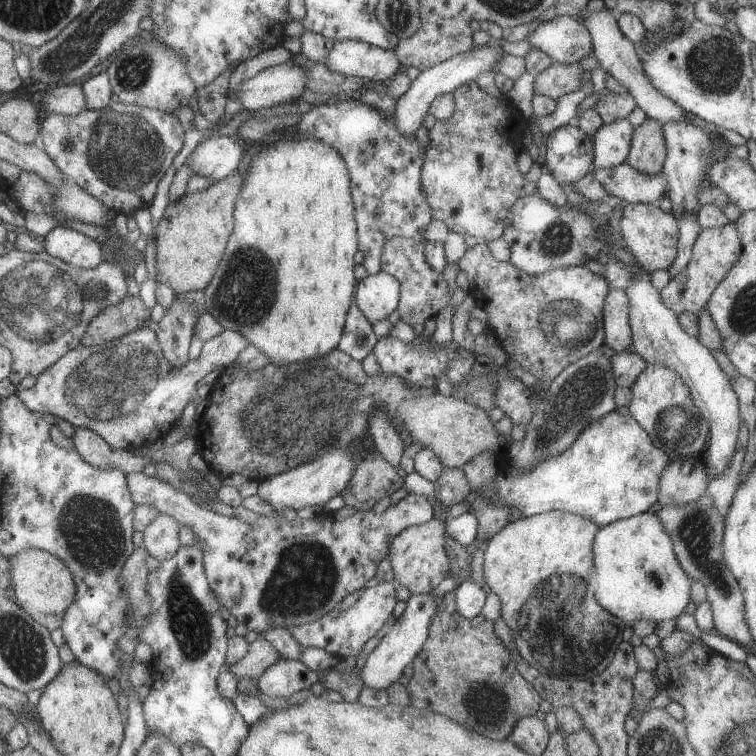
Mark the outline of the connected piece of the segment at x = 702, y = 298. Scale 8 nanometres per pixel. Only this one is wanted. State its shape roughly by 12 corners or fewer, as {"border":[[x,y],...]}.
{"border":[[732,222],[701,229],[659,290],[676,315],[705,309],[741,254]]}

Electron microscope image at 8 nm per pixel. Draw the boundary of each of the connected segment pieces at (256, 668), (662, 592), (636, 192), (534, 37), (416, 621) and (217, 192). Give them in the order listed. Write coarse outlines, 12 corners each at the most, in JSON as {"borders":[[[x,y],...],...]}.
{"borders":[[[262,636],[228,669],[239,679],[259,678],[281,658]],[[656,514],[599,527],[594,600],[676,619],[689,578]],[[624,162],[591,176],[626,203],[654,203],[667,180],[641,174]],[[543,21],[526,41],[559,64],[592,50],[583,22]],[[409,597],[367,654],[366,687],[385,690],[421,650],[439,602]],[[235,170],[167,203],[157,283],[202,291],[234,227]]]}

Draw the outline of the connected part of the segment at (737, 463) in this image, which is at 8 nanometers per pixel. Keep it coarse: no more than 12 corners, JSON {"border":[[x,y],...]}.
{"border":[[736,449],[724,473],[708,479],[715,508],[727,512],[740,482],[743,450]]}

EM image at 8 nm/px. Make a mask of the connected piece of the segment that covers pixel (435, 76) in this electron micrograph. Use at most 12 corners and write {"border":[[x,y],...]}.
{"border":[[475,46],[425,68],[394,108],[395,128],[414,136],[429,103],[479,74],[505,52]]}

